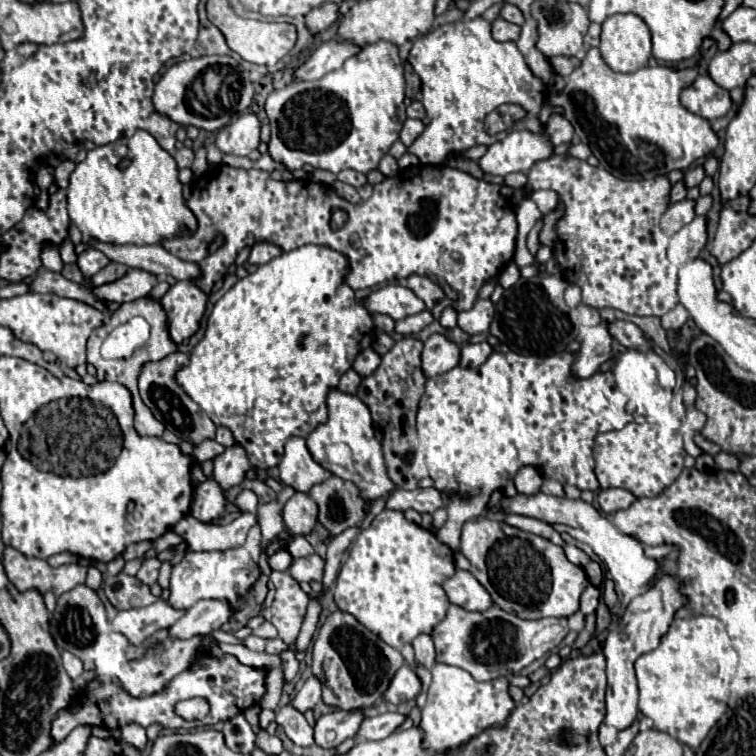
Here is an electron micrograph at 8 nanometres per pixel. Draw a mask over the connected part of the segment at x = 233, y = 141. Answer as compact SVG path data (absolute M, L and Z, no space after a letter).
M249 112L249 114L239 116L229 126L221 128L215 144L225 154L247 156L251 150L259 146L261 142L259 134L261 134L261 120L253 112Z

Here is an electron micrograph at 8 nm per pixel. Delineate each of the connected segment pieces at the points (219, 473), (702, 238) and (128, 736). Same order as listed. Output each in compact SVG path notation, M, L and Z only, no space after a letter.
M233 444L215 458L213 478L221 484L223 490L229 490L241 484L249 470L251 470L251 464L249 464L245 448L241 444Z
M697 216L693 222L683 226L679 232L671 236L667 256L675 266L687 262L687 258L695 258L707 244L707 218Z
M127 724L121 728L121 742L135 746L139 752L147 746L147 736L145 736L145 728L139 724Z

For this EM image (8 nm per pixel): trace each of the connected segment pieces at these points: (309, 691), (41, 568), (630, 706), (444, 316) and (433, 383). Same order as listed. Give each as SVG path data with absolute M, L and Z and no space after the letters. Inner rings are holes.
M315 676L307 678L307 682L301 686L301 690L295 694L293 698L293 706L295 710L299 710L301 714L315 708L315 704L321 700L321 686L319 686L319 680Z
M5 548L3 566L5 566L7 578L19 590L37 588L41 594L45 594L47 590L53 590L55 596L75 588L77 584L83 584L87 574L87 568L81 564L65 564L59 568L53 568L45 560L27 558L15 548Z
M663 574L643 594L635 596L629 602L619 626L609 632L603 648L603 654L607 658L607 716L603 722L607 726L625 730L637 720L639 692L635 686L635 670L633 670L635 658L639 658L639 654L647 654L657 648L661 638L667 634L671 622L675 620L675 612L685 604L687 598L685 594L681 594L681 580L677 580L671 574Z
M447 306L447 308L441 312L439 322L441 322L441 326L445 326L445 328L457 326L457 312L455 312L455 308L453 308L453 306Z
M493 352L489 360L477 368L455 366L453 370L427 380L417 412L419 442L425 450L429 472L449 474L459 482L459 494L447 502L449 518L437 530L437 538L451 550L457 550L459 546L459 526L483 514L491 494L503 490L505 482L513 478L521 466L541 466L543 474L559 482L573 484L579 490L599 490L599 482L593 472L595 434L603 430L621 430L627 422L633 422L633 416L625 410L627 396L615 386L611 372L597 372L583 382L575 382L575 378L567 374L567 370L571 370L571 358L573 354L569 352L559 352L553 356ZM465 492L469 494L467 500L461 496Z

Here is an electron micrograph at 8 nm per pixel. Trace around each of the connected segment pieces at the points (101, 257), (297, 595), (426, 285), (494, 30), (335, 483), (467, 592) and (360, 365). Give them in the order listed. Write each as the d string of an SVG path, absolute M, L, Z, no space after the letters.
M87 248L85 252L81 252L77 256L77 266L81 268L85 278L91 278L93 274L97 274L107 264L109 264L109 258L103 252L95 250L95 248Z
M273 570L271 582L275 586L275 600L271 606L271 624L277 628L279 638L287 646L291 646L297 640L301 622L307 612L309 598L287 572Z
M409 276L407 280L405 280L405 286L407 288L411 288L423 302L425 302L425 306L431 310L437 302L441 302L443 298L445 298L445 292L435 284L435 282L431 282L429 278L423 278L423 276Z
M495 18L491 22L491 34L497 42L517 42L521 28L517 24L511 24L503 18Z
M335 474L309 490L309 496L317 502L319 514L317 522L327 530L325 544L329 544L337 534L347 528L361 526L367 514L369 502L361 498L359 488Z
M457 570L455 576L451 576L443 584L447 598L451 604L461 606L465 610L475 610L475 612L485 612L487 608L493 606L491 596L479 582L475 582L475 576L465 570Z
M365 348L357 354L355 362L353 362L353 370L359 374L359 376L369 376L375 372L375 368L379 366L381 362L381 356L373 350L373 348Z

